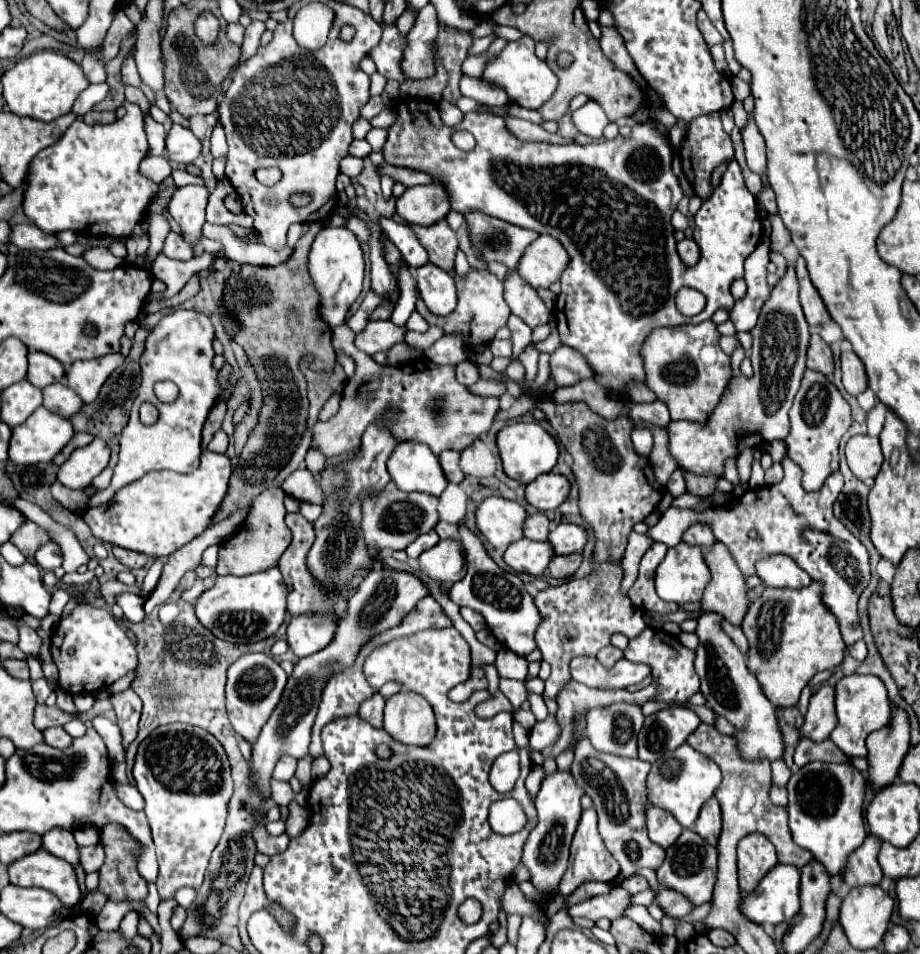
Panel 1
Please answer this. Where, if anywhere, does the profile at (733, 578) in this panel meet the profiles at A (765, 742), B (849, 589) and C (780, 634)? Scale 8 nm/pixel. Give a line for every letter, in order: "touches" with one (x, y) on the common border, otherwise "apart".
A: touches (716, 612)
B: touches (732, 557)
C: touches (744, 615)

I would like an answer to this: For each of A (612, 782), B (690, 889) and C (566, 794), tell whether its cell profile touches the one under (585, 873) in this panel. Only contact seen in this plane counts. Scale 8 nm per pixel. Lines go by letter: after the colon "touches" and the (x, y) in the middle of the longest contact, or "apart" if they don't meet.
A: touches (604, 841)
B: apart
C: touches (569, 850)

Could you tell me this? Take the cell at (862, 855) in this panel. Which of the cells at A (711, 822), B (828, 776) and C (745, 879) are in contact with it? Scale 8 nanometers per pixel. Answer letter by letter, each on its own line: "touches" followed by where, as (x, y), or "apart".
A: apart
B: touches (852, 852)
C: apart

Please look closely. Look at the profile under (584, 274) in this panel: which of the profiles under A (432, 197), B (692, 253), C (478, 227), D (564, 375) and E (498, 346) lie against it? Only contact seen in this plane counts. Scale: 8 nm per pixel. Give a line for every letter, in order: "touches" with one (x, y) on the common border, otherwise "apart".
A: touches (445, 191)
B: touches (682, 261)
C: touches (504, 220)
D: touches (582, 356)
E: apart

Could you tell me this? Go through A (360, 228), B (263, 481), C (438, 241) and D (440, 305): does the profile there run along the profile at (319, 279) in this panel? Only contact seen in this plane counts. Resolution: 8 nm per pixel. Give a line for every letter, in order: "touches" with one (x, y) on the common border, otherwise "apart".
A: touches (353, 234)
B: touches (313, 282)
C: apart
D: apart

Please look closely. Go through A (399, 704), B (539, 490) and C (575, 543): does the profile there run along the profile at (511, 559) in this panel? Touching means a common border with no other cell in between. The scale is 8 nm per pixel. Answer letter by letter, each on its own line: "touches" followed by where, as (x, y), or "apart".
A: apart
B: apart
C: touches (551, 547)

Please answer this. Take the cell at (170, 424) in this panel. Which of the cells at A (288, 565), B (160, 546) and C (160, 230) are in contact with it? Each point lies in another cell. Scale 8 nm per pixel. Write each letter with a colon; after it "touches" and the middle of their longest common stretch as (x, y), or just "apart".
A: apart
B: touches (144, 475)
C: apart

